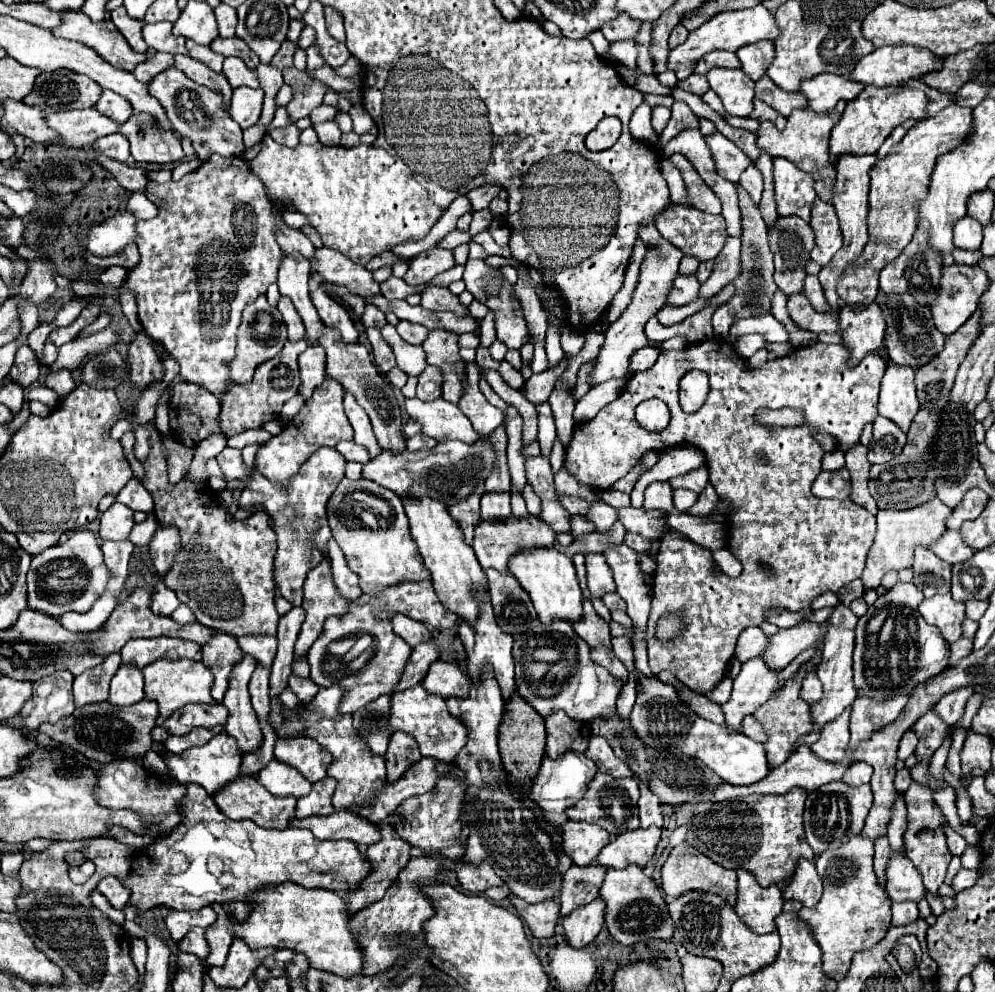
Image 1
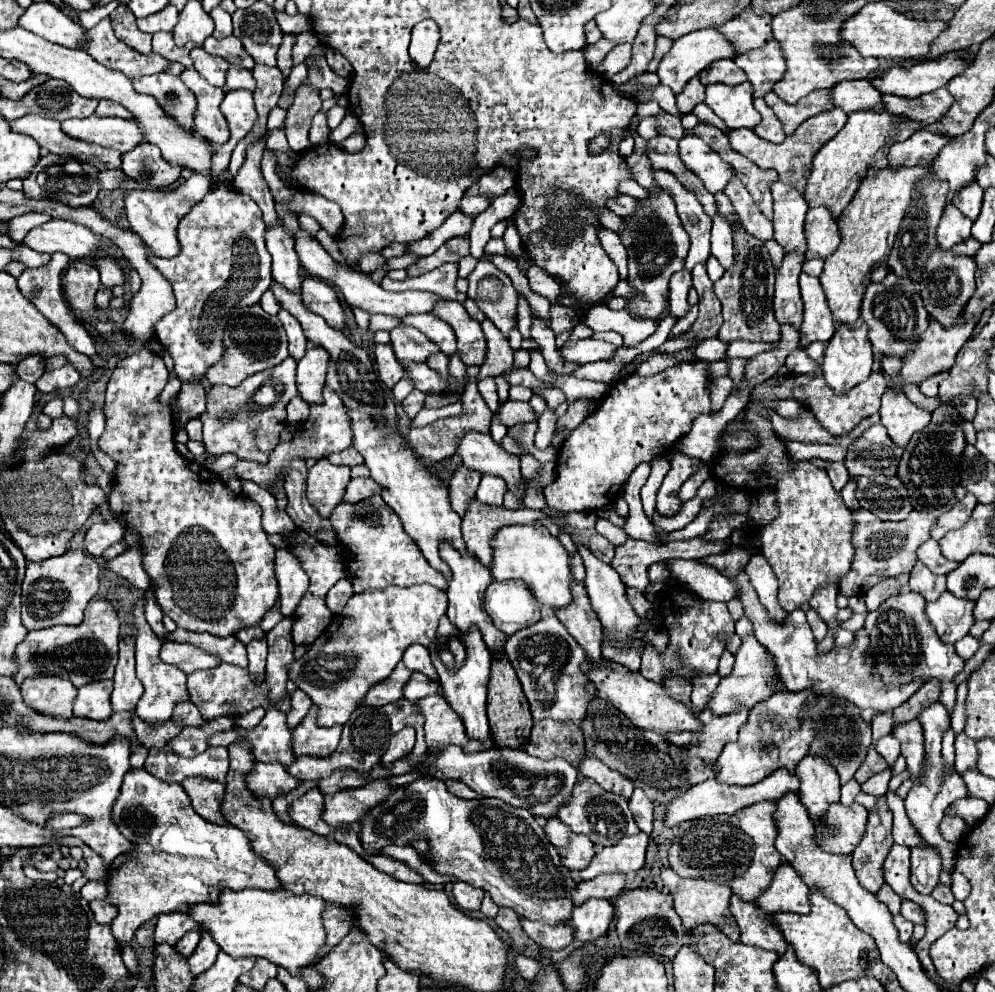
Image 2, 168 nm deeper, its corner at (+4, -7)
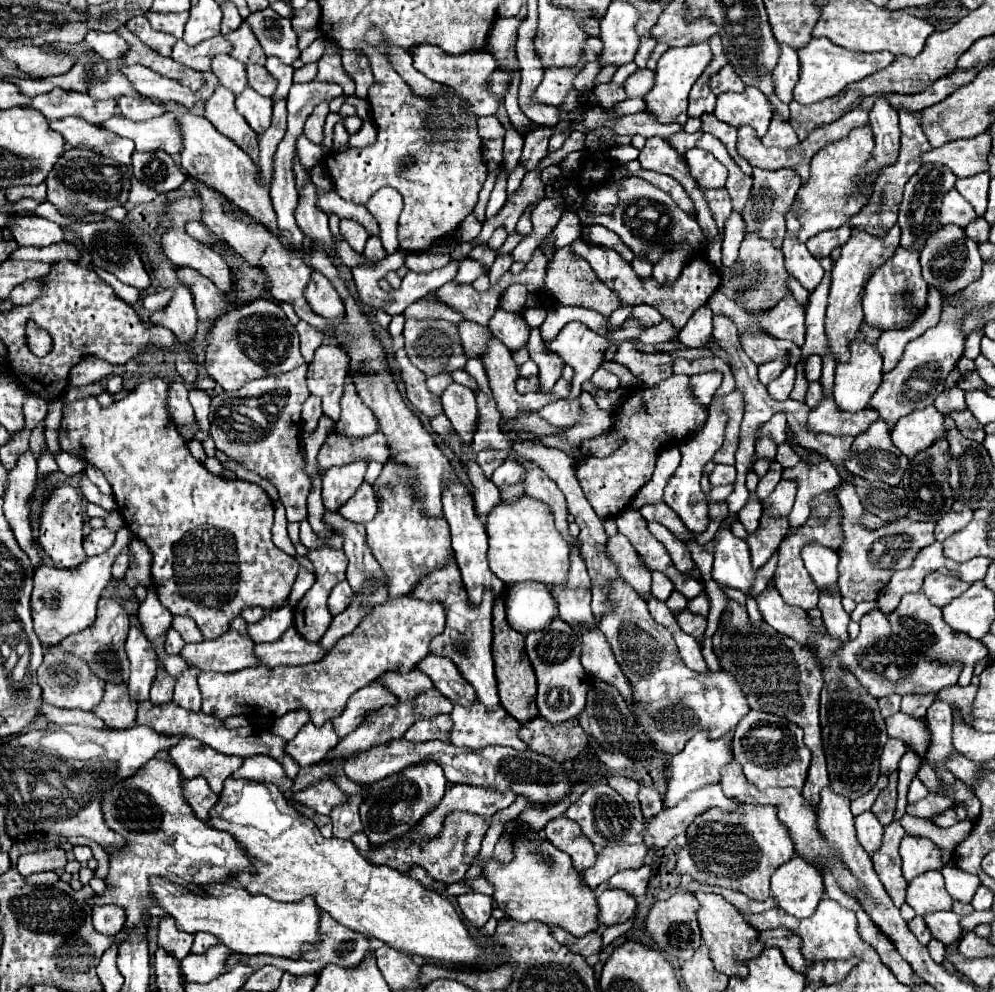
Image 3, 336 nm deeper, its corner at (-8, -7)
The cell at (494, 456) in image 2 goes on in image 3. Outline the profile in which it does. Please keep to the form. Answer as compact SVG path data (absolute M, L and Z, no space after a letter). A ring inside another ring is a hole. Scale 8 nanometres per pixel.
M524 462L526 470L528 470L528 478L524 480L526 484L526 494L532 498L542 500L544 504L548 504L552 508L552 514L556 518L556 528L560 530L562 538L570 544L570 546L578 546L578 538L570 536L568 532L568 508L566 508L566 498L560 492L560 488L556 486L556 482L552 482L534 462Z

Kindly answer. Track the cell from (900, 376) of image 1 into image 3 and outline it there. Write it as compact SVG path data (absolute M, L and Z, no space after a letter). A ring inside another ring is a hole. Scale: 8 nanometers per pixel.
M928 406L896 422L896 428L892 430L892 444L906 458L912 460L918 452L930 448L942 436L944 436L944 416L934 406Z

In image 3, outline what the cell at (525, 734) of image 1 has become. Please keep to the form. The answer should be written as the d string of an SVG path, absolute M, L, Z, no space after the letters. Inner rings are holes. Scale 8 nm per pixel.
M508 586L504 588L504 594L496 598L494 610L492 610L492 656L494 656L494 666L496 666L496 680L498 680L498 692L500 692L500 704L512 714L520 724L528 722L530 718L538 716L536 710L536 676L534 668L528 660L528 654L524 650L524 634L512 630L506 622L506 612L504 612L504 600L506 600Z

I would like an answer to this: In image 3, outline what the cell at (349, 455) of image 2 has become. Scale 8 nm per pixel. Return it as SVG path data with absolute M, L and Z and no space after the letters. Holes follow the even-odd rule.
M380 430L370 434L368 438L348 438L344 434L332 432L320 448L318 464L322 470L328 470L332 466L344 466L356 460L376 460L384 464L388 456L388 440Z

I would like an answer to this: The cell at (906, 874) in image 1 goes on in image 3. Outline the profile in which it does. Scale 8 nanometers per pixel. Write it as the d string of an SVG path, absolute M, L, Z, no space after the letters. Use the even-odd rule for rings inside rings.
M936 912L936 914L928 914L928 918L924 918L928 928L932 930L932 936L936 940L940 940L944 946L956 944L966 936L966 930L960 924L960 916L954 912Z

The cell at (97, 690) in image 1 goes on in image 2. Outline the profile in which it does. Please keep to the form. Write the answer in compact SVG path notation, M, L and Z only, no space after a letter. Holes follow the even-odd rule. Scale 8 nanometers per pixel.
M112 680L90 682L78 688L78 694L74 698L74 716L84 716L92 720L108 718L112 714L110 694L112 694Z

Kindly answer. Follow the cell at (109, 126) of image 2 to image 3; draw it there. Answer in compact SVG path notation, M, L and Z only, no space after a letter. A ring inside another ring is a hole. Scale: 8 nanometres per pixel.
M172 112L162 114L160 118L144 120L144 122L132 122L122 116L114 116L108 122L102 124L110 132L130 138L136 142L136 150L164 150L170 156L176 156L182 152L182 134L176 124L176 118Z

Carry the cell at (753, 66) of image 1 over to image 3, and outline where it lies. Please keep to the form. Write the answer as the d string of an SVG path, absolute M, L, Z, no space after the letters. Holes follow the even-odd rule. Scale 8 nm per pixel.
M780 44L780 48L782 48L782 54L780 54L780 60L774 70L774 84L776 84L778 98L782 102L790 104L794 100L794 96L792 96L794 86L800 80L800 62L798 62L796 50L792 50L786 44Z

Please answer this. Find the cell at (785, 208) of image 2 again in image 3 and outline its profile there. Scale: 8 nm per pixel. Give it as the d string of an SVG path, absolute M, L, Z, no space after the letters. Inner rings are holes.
M788 210L786 214L786 224L788 224L788 230L786 230L786 238L782 244L782 252L786 258L786 272L794 276L808 292L814 292L824 276L824 270L820 262L812 258L808 248L798 242L796 234L800 230L800 222L796 220L792 210Z

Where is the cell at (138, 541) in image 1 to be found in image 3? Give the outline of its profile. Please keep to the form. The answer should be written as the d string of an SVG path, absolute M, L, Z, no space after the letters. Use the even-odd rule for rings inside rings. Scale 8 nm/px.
M126 526L122 527L116 533L114 544L109 550L103 554L92 556L92 558L86 558L86 562L78 570L60 570L60 568L50 568L50 566L36 568L30 604L32 604L34 632L36 632L42 648L54 646L54 644L62 642L66 636L86 630L94 622L100 592L110 582L112 565L117 556L128 547L131 538L130 530Z

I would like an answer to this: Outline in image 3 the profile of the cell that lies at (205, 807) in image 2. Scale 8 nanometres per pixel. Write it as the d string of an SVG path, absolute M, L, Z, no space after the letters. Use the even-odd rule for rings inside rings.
M204 778L182 780L182 796L188 802L188 806L192 808L192 812L196 814L196 818L208 822L206 820L208 812L218 800L218 796L212 794L212 790L208 788L208 782L204 782Z

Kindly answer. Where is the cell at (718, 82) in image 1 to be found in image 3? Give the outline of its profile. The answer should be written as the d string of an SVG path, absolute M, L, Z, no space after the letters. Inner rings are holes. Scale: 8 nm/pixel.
M752 86L740 94L720 94L714 116L736 128L750 126L754 128L756 136L762 138L768 130L772 112L768 112L768 100L764 98L764 94Z

